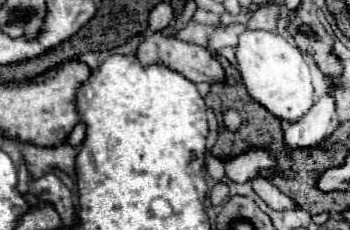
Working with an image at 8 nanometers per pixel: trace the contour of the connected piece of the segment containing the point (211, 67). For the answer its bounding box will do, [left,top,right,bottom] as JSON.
[136,33,224,83]

